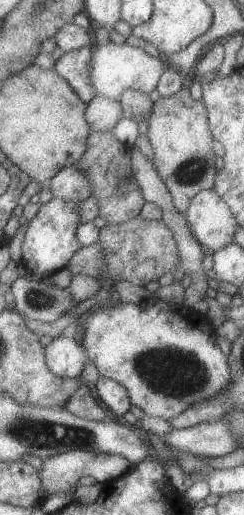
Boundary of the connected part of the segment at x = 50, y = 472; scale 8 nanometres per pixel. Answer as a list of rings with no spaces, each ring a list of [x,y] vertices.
[[[75,450],[41,460],[40,470],[36,471],[44,492],[48,495],[66,492],[83,476],[90,476],[96,482],[104,484],[129,469],[128,461],[120,455]]]

